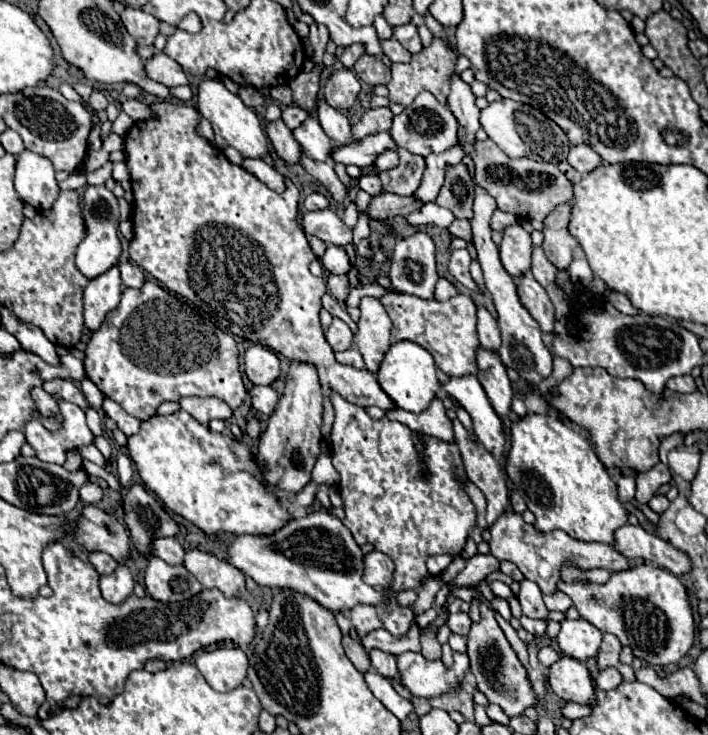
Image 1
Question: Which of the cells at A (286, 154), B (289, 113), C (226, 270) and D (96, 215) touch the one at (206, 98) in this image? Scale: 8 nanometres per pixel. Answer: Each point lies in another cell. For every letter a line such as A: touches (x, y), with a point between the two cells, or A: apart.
A: touches (266, 137)
B: apart
C: touches (196, 108)
D: apart

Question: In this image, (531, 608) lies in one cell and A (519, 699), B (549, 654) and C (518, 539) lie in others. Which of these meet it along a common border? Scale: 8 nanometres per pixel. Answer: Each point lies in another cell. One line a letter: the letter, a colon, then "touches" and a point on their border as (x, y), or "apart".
A: apart
B: apart
C: touches (536, 584)

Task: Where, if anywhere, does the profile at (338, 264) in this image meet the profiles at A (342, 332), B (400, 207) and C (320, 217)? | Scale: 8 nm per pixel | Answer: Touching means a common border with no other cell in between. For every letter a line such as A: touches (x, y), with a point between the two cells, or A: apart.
A: apart
B: apart
C: touches (335, 244)

